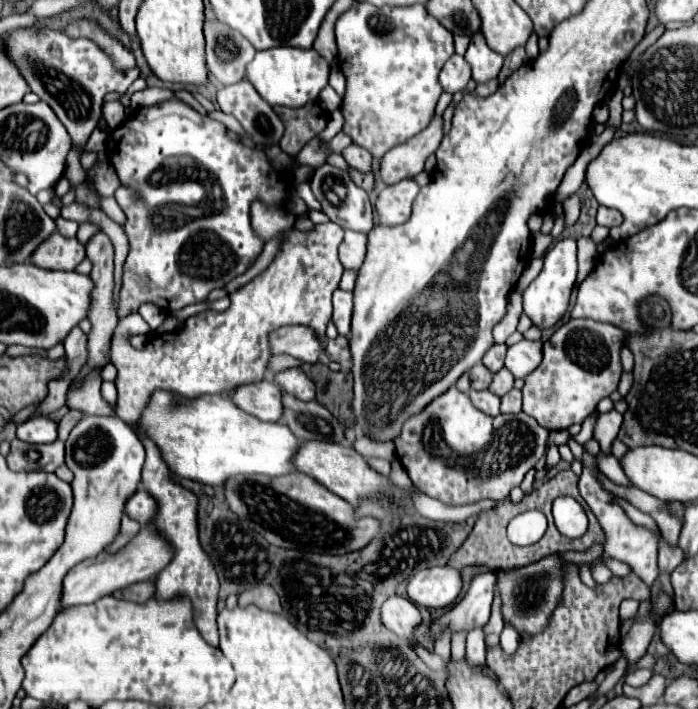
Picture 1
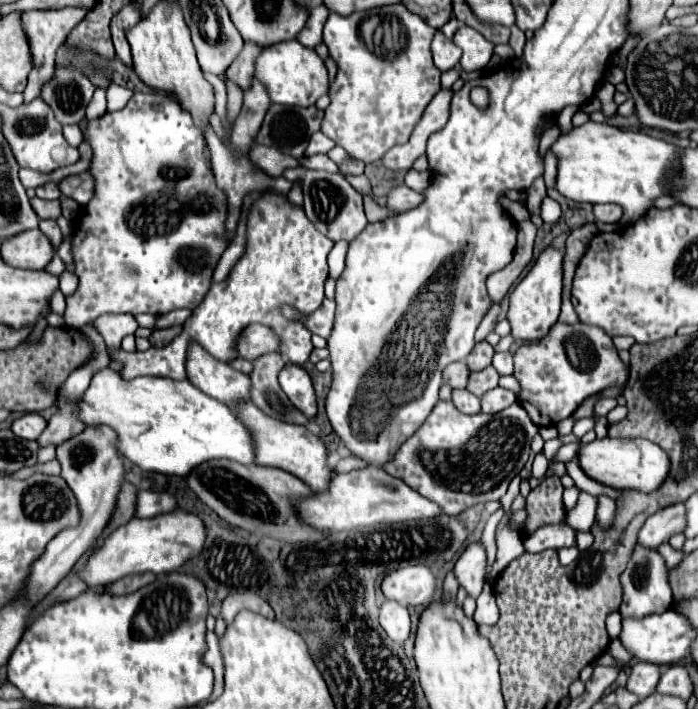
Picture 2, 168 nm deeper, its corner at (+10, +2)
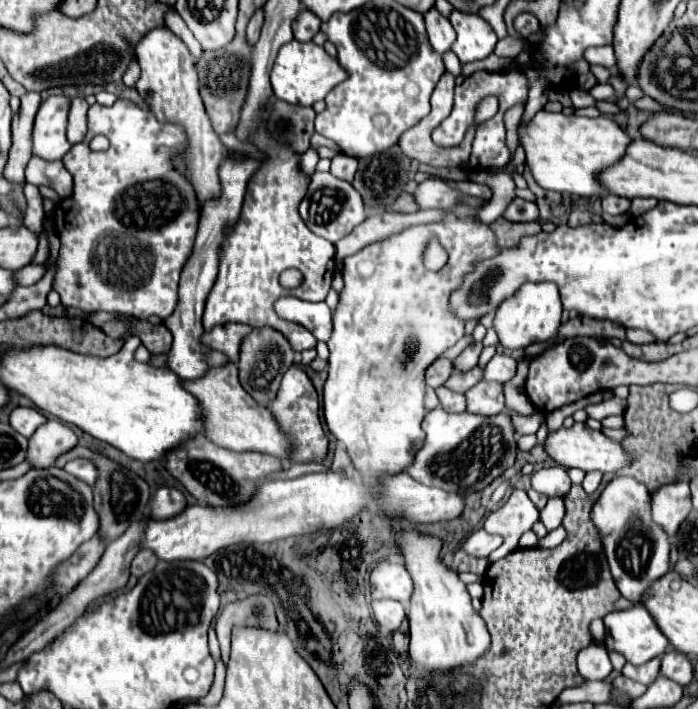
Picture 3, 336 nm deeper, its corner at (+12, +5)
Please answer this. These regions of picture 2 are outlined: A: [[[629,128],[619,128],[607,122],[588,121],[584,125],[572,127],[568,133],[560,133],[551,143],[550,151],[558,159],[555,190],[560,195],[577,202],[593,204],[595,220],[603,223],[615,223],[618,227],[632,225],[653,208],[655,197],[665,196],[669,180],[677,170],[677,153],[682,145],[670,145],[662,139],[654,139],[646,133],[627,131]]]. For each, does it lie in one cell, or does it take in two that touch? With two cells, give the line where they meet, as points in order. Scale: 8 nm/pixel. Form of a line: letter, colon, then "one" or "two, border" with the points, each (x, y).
A: two, border (593, 205), (604, 202), (617, 203), (622, 208), (622, 215), (618, 224)

